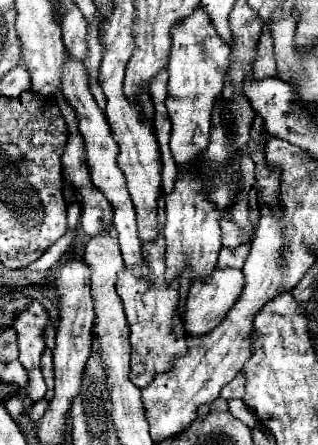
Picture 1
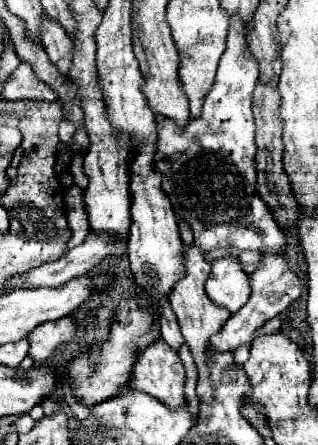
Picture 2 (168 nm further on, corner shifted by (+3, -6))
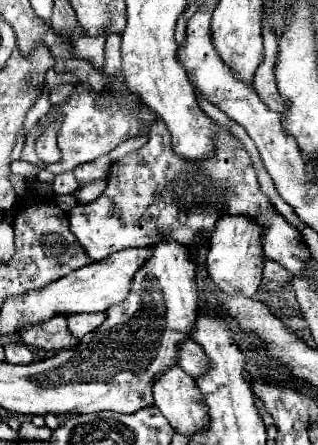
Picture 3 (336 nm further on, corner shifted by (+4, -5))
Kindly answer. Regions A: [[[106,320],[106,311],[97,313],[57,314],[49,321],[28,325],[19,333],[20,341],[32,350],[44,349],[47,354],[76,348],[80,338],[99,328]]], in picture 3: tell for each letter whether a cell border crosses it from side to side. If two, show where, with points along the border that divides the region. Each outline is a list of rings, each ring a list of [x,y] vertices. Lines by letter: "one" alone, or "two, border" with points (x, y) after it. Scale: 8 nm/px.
A: two, border (67, 315), (65, 318), (67, 329), (79, 338)

